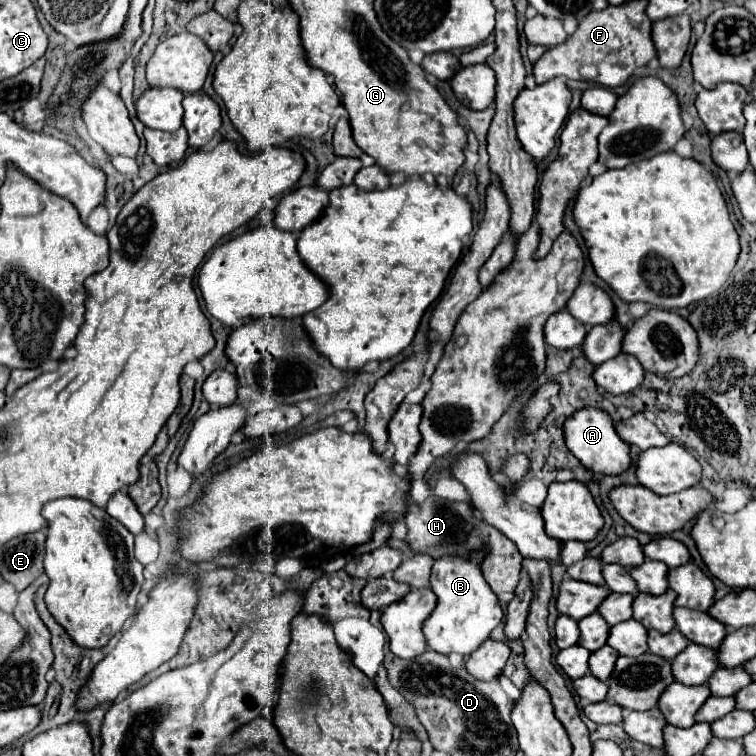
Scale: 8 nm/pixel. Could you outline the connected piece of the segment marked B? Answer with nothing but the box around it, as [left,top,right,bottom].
[423,555,503,655]

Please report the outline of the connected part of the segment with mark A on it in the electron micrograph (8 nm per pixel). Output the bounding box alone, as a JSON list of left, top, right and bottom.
[563,407,629,475]

